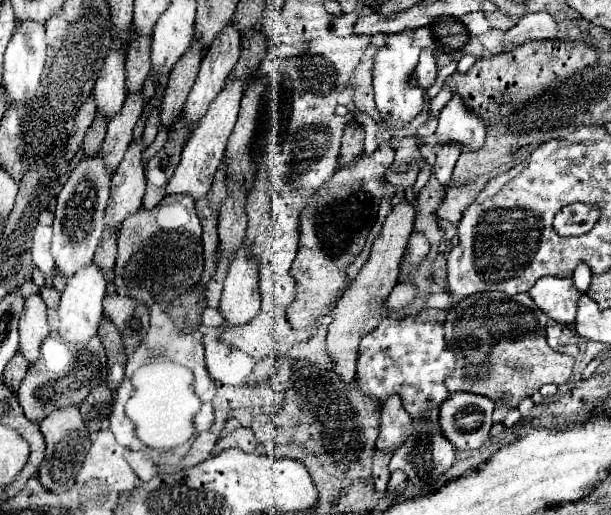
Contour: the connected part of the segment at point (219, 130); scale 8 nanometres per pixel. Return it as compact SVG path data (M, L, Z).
M230 79L224 87L224 91L220 91L220 95L216 97L216 101L212 101L206 117L198 123L198 127L194 129L194 135L184 145L180 165L176 167L172 179L166 185L166 195L188 195L188 197L194 197L194 201L198 201L210 191L214 175L216 175L216 171L222 163L222 157L224 157L228 137L230 137L234 123L236 123L236 117L238 117L242 93L244 93L242 81Z

